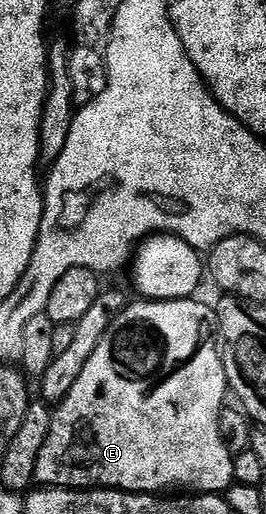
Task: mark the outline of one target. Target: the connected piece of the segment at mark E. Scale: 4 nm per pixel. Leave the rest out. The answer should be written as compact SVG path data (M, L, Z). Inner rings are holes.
M143 298L143 299L140 299L140 300L139 300L139 301L138 301L138 302L139 302L139 303L140 303L140 304L135 304L135 302L131 302L131 303L128 303L128 305L127 305L127 307L126 307L126 308L124 308L124 309L123 309L123 311L122 311L122 312L120 312L120 313L118 313L118 315L116 315L116 316L115 316L115 317L114 317L114 319L112 319L112 321L111 321L111 325L110 325L110 326L109 326L109 330L108 330L108 331L107 331L107 333L106 333L106 334L105 334L105 338L101 338L101 342L99 342L99 343L98 343L98 344L97 344L97 350L93 350L93 354L89 354L89 362L85 362L85 370L81 370L81 375L80 375L80 376L79 376L79 377L78 377L78 378L77 378L77 382L76 382L76 384L75 384L75 385L74 385L74 386L73 386L73 390L69 390L69 394L68 394L68 395L67 395L67 396L66 396L66 398L65 398L65 399L63 399L63 400L62 400L62 402L60 402L60 403L59 403L59 405L58 405L58 406L57 406L57 407L56 407L56 408L55 408L55 409L54 409L54 412L53 412L53 415L52 415L52 417L51 417L51 429L50 429L50 430L49 430L49 434L48 434L48 435L47 435L47 437L46 437L46 438L45 438L45 446L41 446L41 458L37 458L37 470L36 470L36 471L35 471L35 479L36 479L36 481L38 481L38 483L39 483L39 484L40 484L40 485L43 485L43 486L46 486L46 487L49 487L49 488L69 488L69 489L72 489L72 490L118 490L118 491L121 491L121 492L141 492L141 493L144 493L144 494L163 494L163 493L166 493L166 491L165 491L165 490L166 490L166 488L183 488L183 489L179 489L179 490L186 490L186 491L187 491L187 492L188 492L188 493L191 493L191 494L223 494L223 493L226 493L226 491L227 491L227 489L228 489L228 488L230 488L230 487L231 487L231 485L232 485L232 483L233 483L233 481L234 481L234 479L235 479L235 461L234 461L234 459L233 459L233 457L232 457L232 454L231 454L231 451L230 451L230 450L228 450L228 449L227 449L227 447L226 447L226 446L225 446L225 442L224 442L224 441L223 441L223 439L222 439L222 438L221 438L221 434L220 434L220 433L219 433L219 415L221 415L221 413L222 413L222 412L223 412L223 410L224 410L224 407L225 407L225 401L223 401L223 399L225 399L225 398L226 398L226 396L229 396L229 389L228 389L228 387L227 387L227 375L226 375L226 374L225 374L225 366L224 366L224 365L223 365L223 353L222 353L222 351L221 351L221 341L220 341L220 339L219 339L219 337L218 337L218 335L217 335L217 321L216 321L216 318L215 318L215 309L214 309L214 307L212 307L212 305L211 305L211 304L210 304L210 303L209 303L209 304L208 304L208 305L207 305L207 304L202 304L202 302L201 302L201 301L199 301L199 298L188 298L188 299L185 299L185 300L149 300L149 299L146 299L146 298Z

